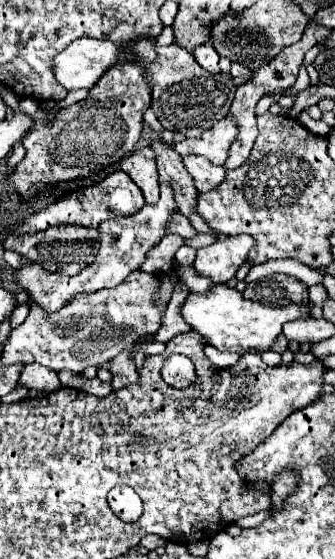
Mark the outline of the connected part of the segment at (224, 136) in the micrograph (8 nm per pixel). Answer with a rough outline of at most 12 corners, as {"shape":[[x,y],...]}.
{"shape":[[226,115],[202,135],[178,141],[182,157],[190,153],[224,165],[238,125]]}

